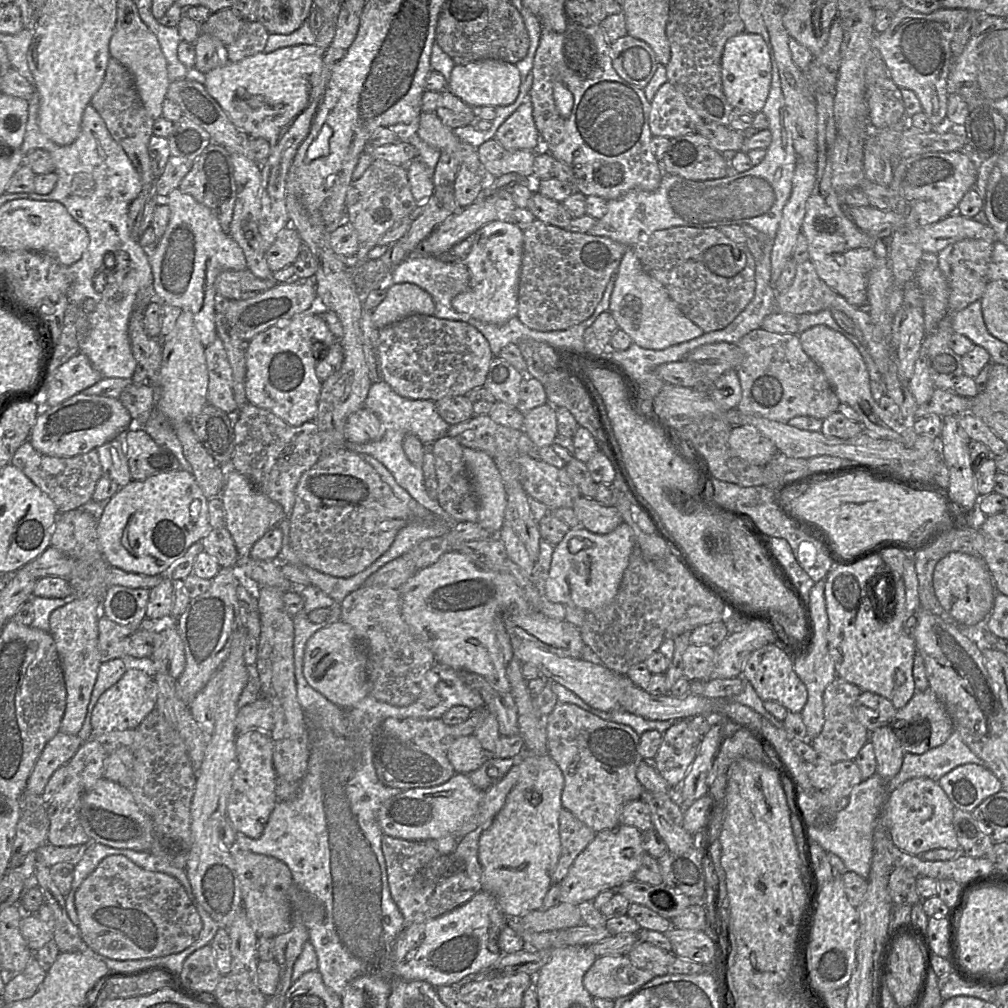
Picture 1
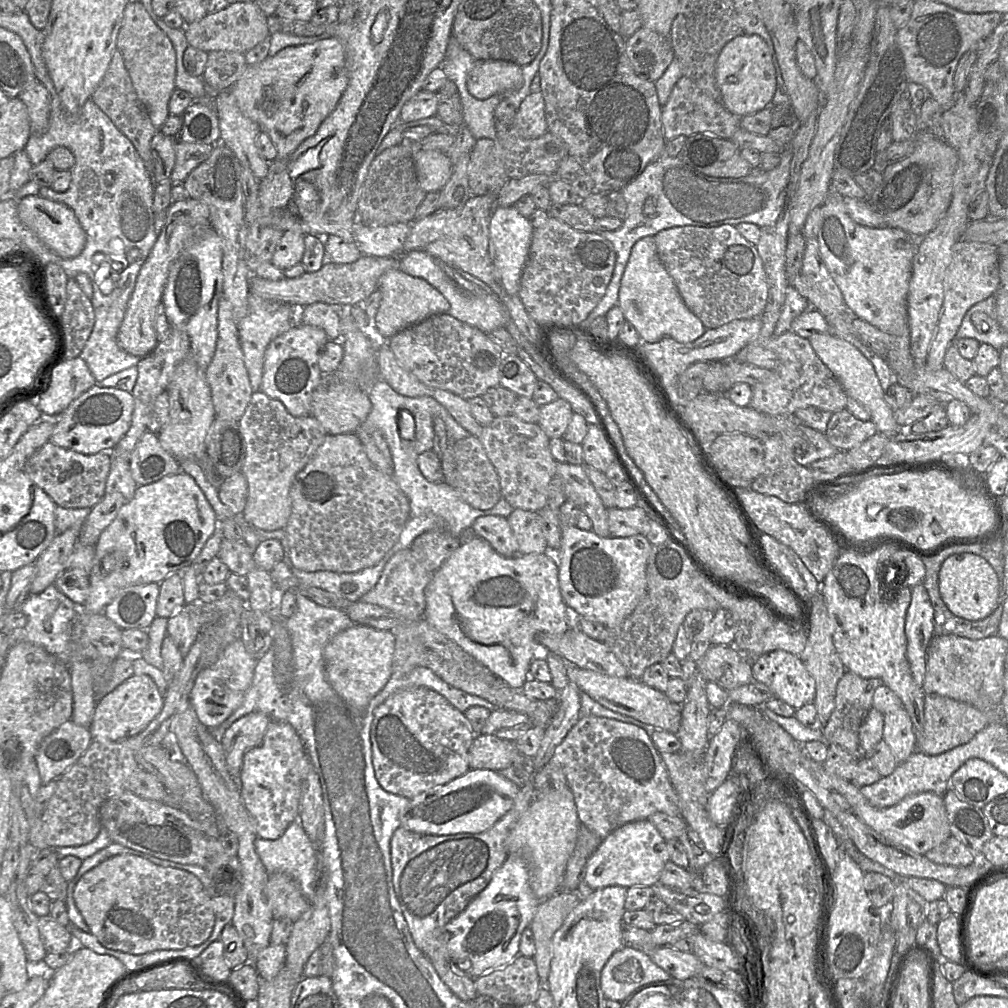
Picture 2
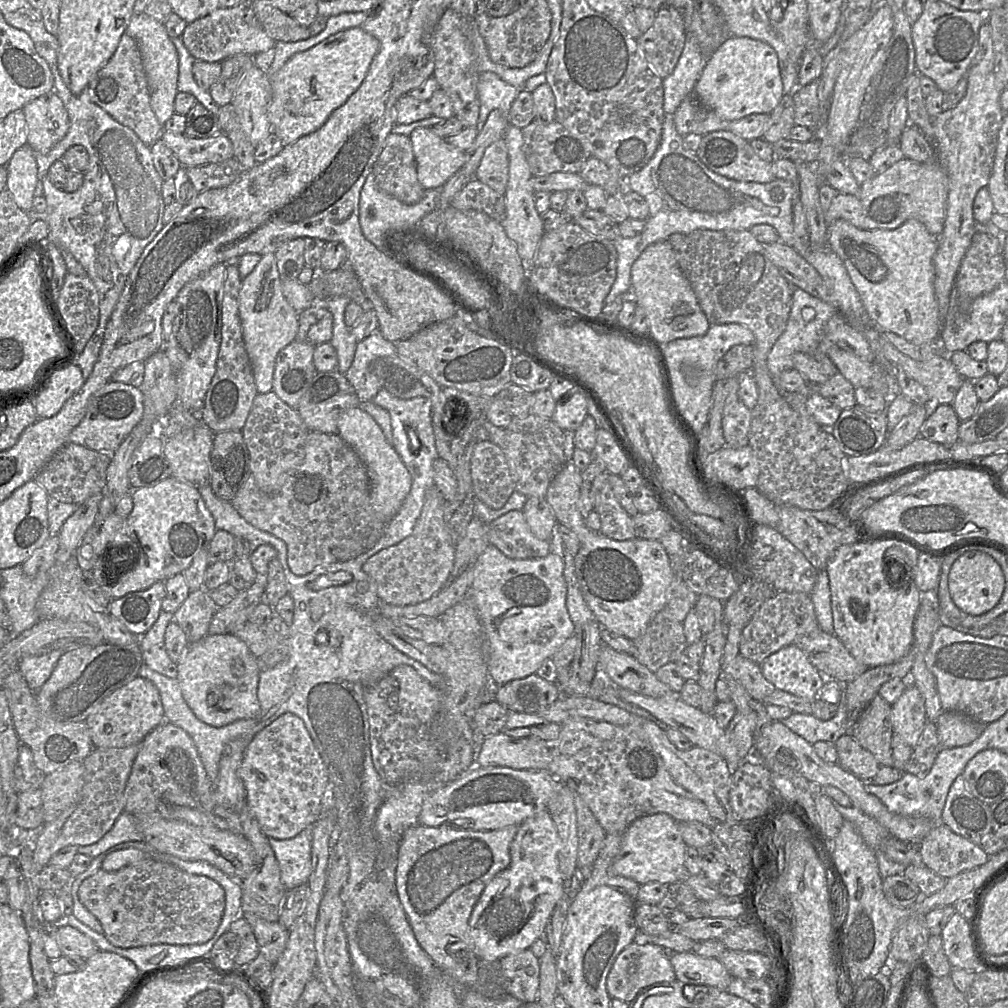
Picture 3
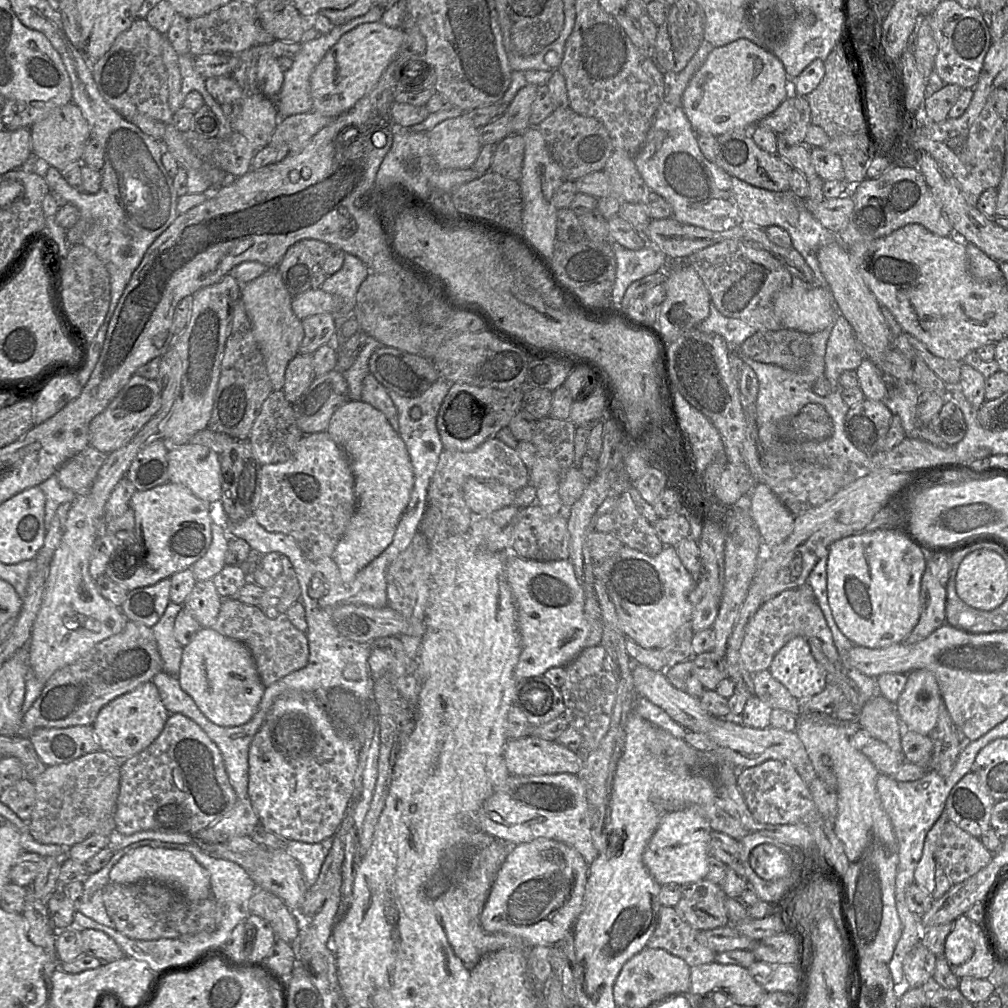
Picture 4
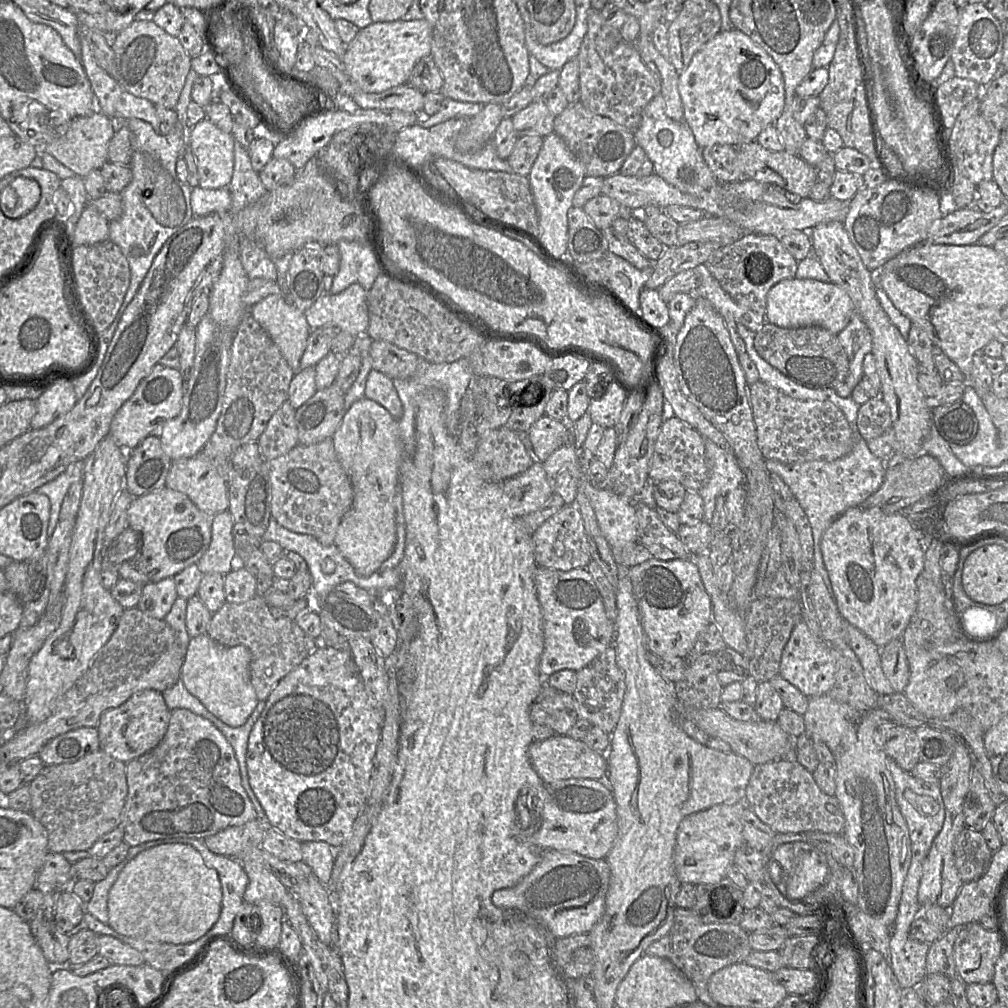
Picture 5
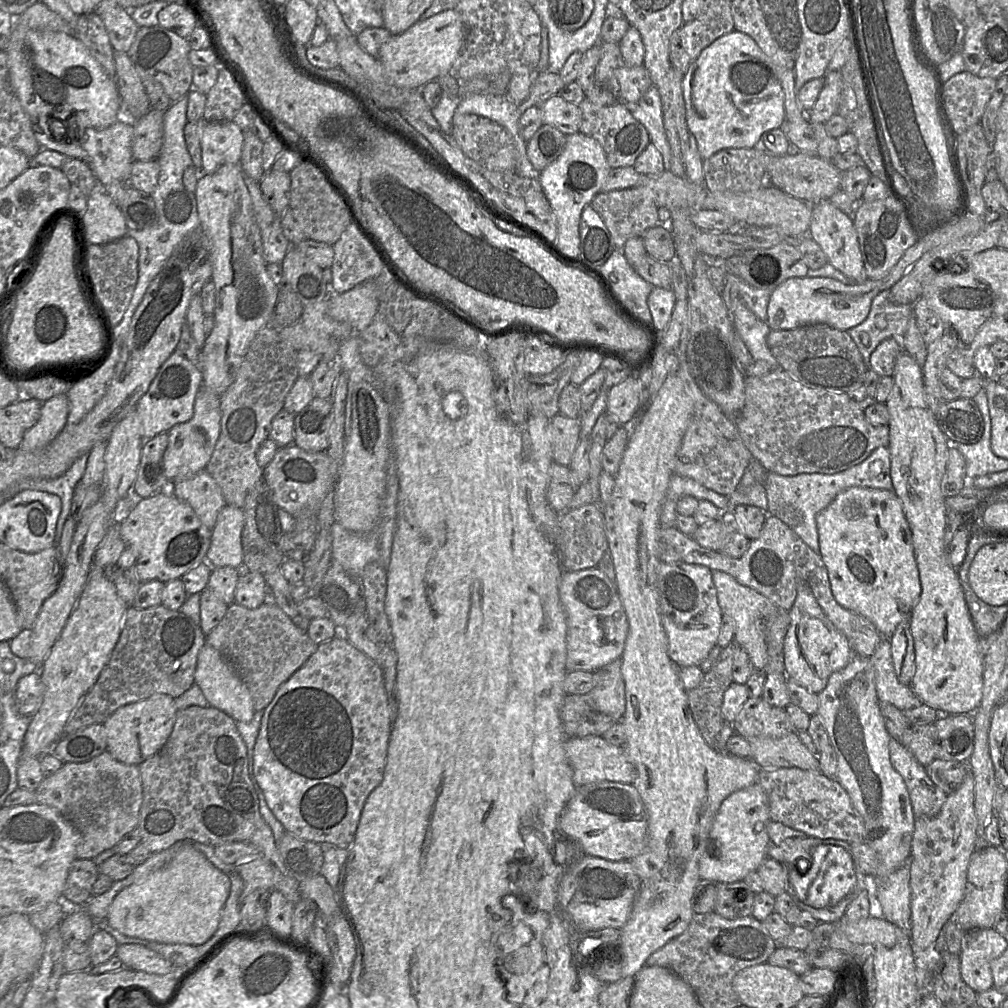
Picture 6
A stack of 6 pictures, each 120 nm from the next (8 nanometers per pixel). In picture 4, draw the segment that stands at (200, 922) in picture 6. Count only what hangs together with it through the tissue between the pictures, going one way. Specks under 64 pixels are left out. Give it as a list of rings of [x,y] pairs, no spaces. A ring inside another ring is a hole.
[[[140,847],[123,856],[113,866],[109,874],[110,882],[117,884],[136,884],[153,880],[175,887],[183,897],[197,903],[211,897],[210,877],[193,855],[184,850],[169,848]]]

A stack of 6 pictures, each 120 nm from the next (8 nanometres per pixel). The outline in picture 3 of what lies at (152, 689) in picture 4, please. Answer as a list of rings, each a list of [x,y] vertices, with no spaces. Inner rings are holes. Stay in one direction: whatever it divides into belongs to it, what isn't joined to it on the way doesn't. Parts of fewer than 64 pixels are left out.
[[[137,676],[107,696],[88,716],[85,723],[89,729],[94,748],[124,748],[141,743],[153,730],[164,722],[163,706],[157,687],[149,680]]]

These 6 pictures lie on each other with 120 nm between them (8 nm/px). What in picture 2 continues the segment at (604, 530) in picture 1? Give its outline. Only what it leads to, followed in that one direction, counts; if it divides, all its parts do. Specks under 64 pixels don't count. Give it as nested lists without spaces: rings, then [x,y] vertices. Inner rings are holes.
[[[635,506],[627,509],[608,508],[608,523],[612,537],[629,537],[637,534],[646,535],[650,517],[645,509]]]

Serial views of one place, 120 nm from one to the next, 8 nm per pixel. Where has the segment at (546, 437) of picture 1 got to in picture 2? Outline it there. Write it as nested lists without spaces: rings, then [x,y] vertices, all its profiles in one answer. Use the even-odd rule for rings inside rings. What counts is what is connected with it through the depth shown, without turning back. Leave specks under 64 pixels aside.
[[[558,398],[549,404],[540,406],[537,424],[549,439],[561,438],[567,429],[573,413],[570,404]]]

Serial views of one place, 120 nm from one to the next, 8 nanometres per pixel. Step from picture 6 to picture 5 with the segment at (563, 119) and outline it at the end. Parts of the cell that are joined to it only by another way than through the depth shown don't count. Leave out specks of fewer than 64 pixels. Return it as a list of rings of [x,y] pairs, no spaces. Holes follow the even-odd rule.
[[[535,100],[511,116],[518,137],[538,135],[544,137],[554,133],[555,116],[548,110],[544,100]]]

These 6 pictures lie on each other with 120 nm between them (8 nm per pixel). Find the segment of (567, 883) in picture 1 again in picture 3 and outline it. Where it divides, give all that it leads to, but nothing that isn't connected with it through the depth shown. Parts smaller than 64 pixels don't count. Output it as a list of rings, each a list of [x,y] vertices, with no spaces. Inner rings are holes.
[[[665,813],[640,817],[623,832],[618,855],[611,869],[615,875],[629,878],[643,885],[649,882],[672,884],[690,875],[685,867],[687,845],[677,827],[678,821]]]

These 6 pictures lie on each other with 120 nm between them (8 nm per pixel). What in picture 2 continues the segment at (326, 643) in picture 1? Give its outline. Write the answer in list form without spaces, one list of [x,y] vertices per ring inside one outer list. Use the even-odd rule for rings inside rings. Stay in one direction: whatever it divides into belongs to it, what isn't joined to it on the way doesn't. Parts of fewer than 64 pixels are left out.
[[[355,625],[336,634],[324,648],[327,680],[348,708],[353,707],[364,714],[370,700],[381,691],[392,675],[395,639],[390,631],[378,630],[371,626]]]

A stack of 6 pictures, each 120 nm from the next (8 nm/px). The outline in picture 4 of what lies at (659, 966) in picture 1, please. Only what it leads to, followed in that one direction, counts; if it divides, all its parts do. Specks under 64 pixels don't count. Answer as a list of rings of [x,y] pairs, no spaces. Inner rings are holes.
[[[711,962],[690,967],[690,992],[706,995],[711,991],[714,1005],[728,1000],[733,1004],[757,1007],[767,991],[750,975],[747,968]]]

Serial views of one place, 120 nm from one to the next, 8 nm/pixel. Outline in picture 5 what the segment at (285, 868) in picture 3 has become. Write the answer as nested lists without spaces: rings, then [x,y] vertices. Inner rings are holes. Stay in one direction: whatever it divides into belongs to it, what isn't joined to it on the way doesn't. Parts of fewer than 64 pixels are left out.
[[[323,841],[301,842],[302,862],[306,863],[312,870],[313,875],[326,888],[330,882],[335,846]]]

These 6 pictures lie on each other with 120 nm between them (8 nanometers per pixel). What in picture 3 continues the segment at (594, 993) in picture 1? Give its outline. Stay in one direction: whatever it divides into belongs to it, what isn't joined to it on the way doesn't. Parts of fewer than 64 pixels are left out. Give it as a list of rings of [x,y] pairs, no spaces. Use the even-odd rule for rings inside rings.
[[[631,943],[615,959],[606,980],[606,988],[611,999],[616,998],[632,1003],[636,997],[650,986],[661,982],[673,982],[676,976],[670,963],[670,953],[664,948],[646,944]]]

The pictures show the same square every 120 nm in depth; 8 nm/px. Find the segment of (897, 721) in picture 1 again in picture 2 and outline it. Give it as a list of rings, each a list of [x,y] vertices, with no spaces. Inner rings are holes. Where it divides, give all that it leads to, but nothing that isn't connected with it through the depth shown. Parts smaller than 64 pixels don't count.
[[[925,694],[924,726],[922,732],[917,732],[916,751],[929,755],[941,754],[969,742],[978,732],[993,722],[1004,723],[1001,707],[995,707],[989,711],[980,711],[969,704],[948,697]]]

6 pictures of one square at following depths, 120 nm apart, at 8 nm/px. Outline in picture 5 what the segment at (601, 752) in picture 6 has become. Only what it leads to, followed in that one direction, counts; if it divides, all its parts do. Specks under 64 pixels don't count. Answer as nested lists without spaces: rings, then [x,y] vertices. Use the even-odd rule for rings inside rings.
[[[554,734],[545,740],[533,741],[528,749],[530,763],[545,784],[566,779],[594,779],[606,782],[606,754],[590,749],[583,741]]]

